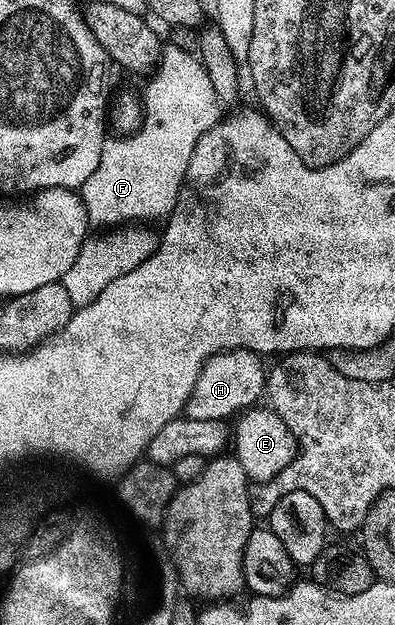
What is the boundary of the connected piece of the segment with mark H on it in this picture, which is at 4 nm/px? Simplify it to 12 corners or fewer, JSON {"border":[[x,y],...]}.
{"border":[[227,349],[198,375],[187,416],[227,422],[266,393],[261,354]]}

